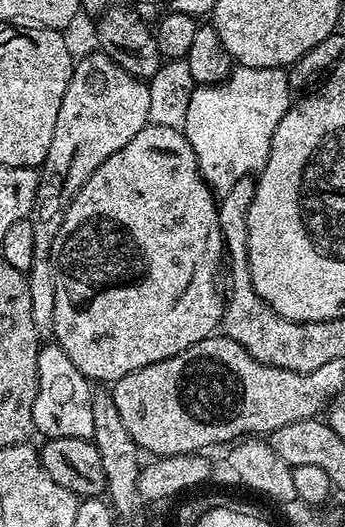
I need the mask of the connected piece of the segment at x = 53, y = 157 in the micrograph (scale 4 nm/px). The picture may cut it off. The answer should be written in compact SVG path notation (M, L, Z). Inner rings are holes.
M95 51L87 57L79 56L74 63L60 115L56 115L56 131L52 131L52 147L42 161L38 186L28 220L36 231L36 259L28 270L28 295L32 295L32 323L36 323L39 338L54 337L56 319L56 283L54 267L50 263L52 243L60 231L62 216L80 187L132 135L139 133L150 121L150 87L141 77L134 77L120 67L106 53Z

